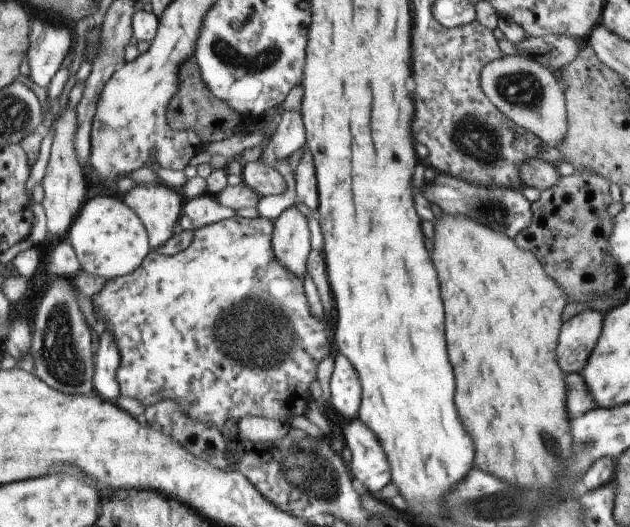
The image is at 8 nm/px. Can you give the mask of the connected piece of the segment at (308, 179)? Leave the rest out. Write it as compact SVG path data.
M305 146L304 153L299 160L295 170L297 178L297 196L312 210L318 210L318 180L316 180L316 168L314 168L314 157L310 149Z

